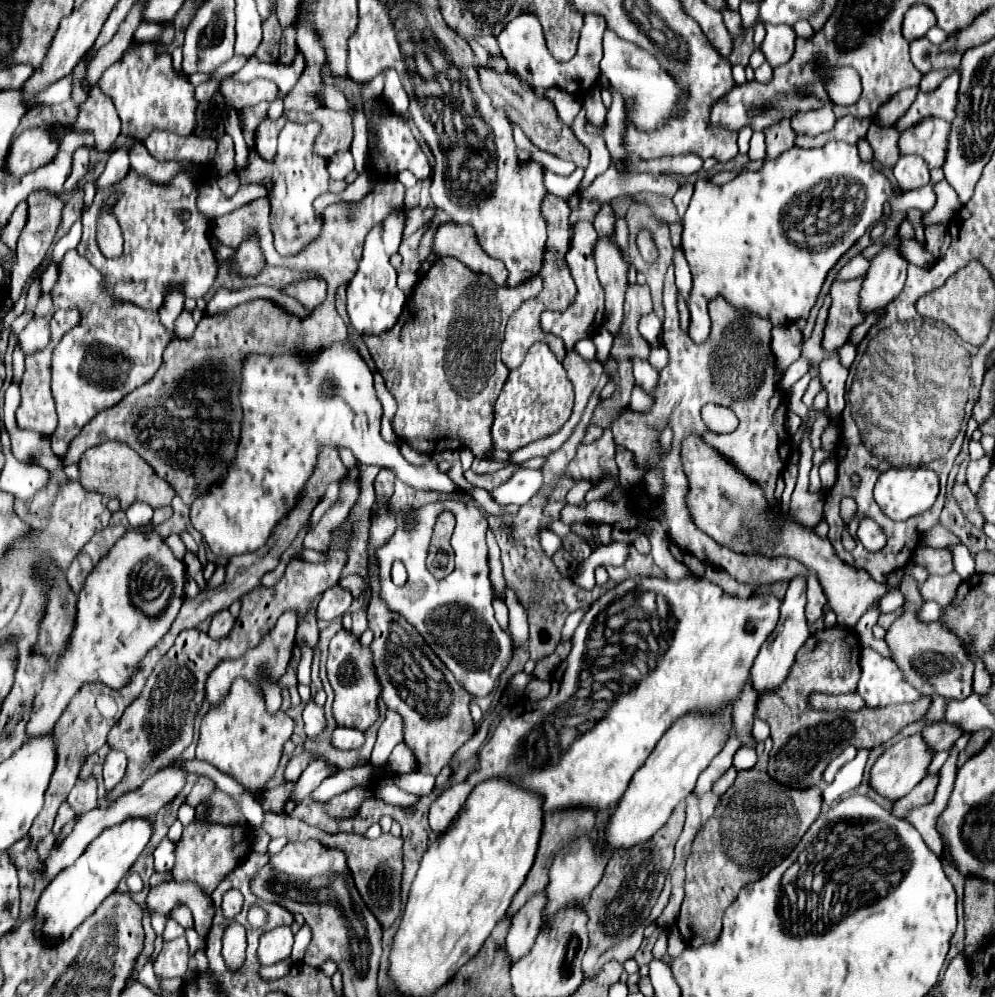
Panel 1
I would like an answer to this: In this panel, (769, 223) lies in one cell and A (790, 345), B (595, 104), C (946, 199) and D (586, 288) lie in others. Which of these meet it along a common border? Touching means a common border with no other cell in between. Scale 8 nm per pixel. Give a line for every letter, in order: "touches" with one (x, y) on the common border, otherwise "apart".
A: touches (784, 324)
B: apart
C: touches (936, 199)
D: apart

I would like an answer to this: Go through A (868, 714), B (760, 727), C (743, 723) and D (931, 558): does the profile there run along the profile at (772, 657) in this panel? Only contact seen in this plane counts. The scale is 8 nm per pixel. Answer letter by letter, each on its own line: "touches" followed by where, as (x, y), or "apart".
A: touches (788, 669)
B: apart
C: touches (753, 686)
D: apart

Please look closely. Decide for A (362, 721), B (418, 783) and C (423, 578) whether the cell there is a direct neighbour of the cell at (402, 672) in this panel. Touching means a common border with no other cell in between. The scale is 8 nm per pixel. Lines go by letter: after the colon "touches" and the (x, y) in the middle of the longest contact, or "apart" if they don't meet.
A: touches (374, 672)
B: touches (428, 773)
C: touches (426, 644)

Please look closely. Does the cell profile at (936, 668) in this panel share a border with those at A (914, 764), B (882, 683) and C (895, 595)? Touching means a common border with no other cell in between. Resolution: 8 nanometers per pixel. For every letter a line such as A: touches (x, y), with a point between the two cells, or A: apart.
A: apart
B: touches (905, 678)
C: touches (903, 595)

